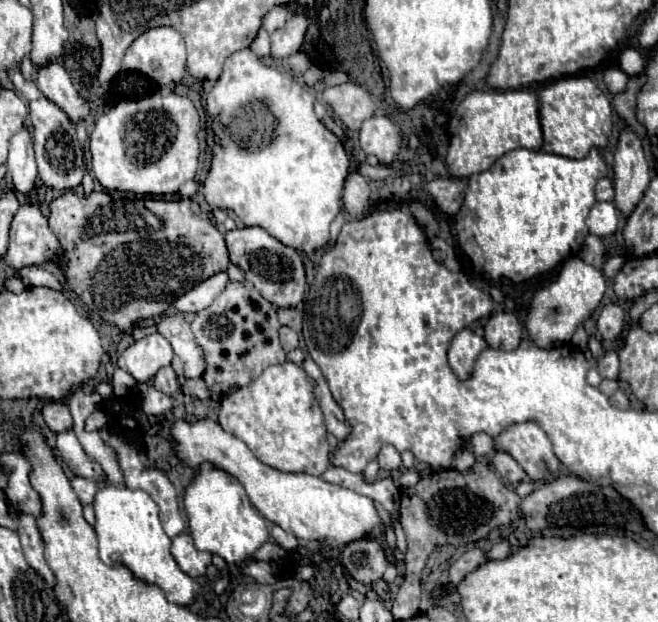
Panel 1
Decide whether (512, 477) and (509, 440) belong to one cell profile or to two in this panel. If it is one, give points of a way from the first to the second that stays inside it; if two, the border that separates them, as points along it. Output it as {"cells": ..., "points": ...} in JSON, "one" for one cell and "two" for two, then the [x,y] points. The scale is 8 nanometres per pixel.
{"cells":"two","points":[[495,450],[509,453],[514,458],[514,461],[517,461],[518,465],[522,466],[529,480]]}

